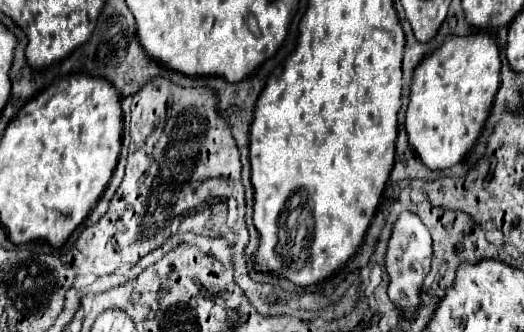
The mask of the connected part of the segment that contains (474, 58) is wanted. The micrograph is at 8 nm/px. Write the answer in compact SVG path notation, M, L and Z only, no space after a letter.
M470 34L470 36L452 36L440 50L432 52L430 58L424 58L414 70L410 104L406 110L406 130L408 140L418 158L430 170L444 170L462 162L476 146L484 122L490 116L494 96L500 88L500 52L488 34Z

